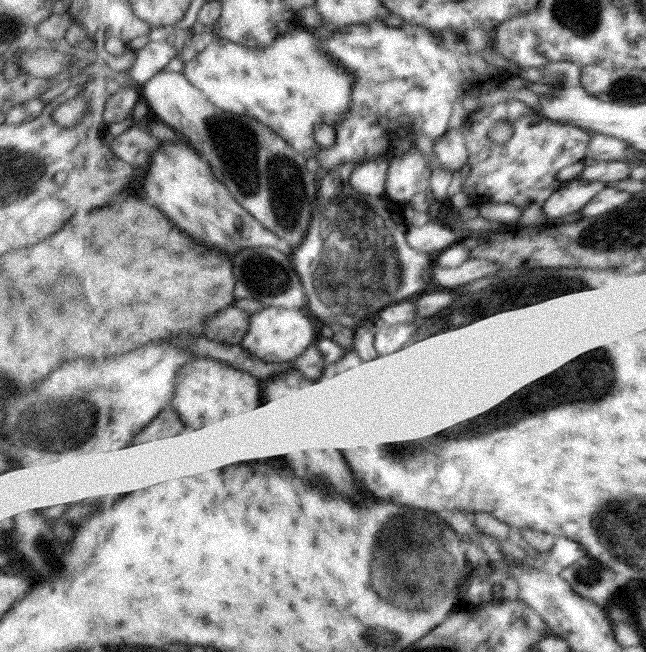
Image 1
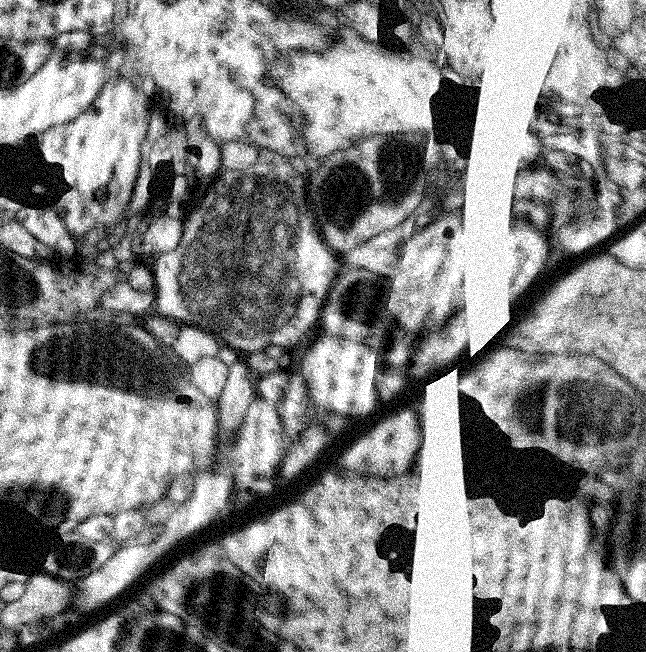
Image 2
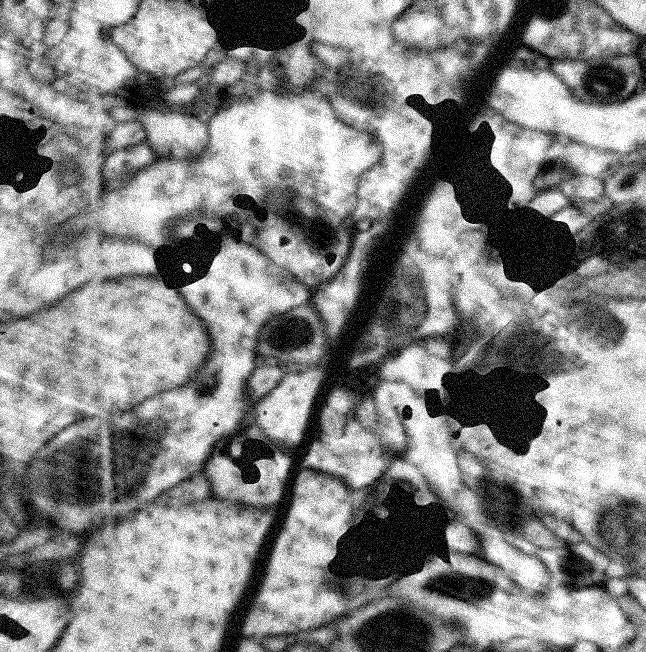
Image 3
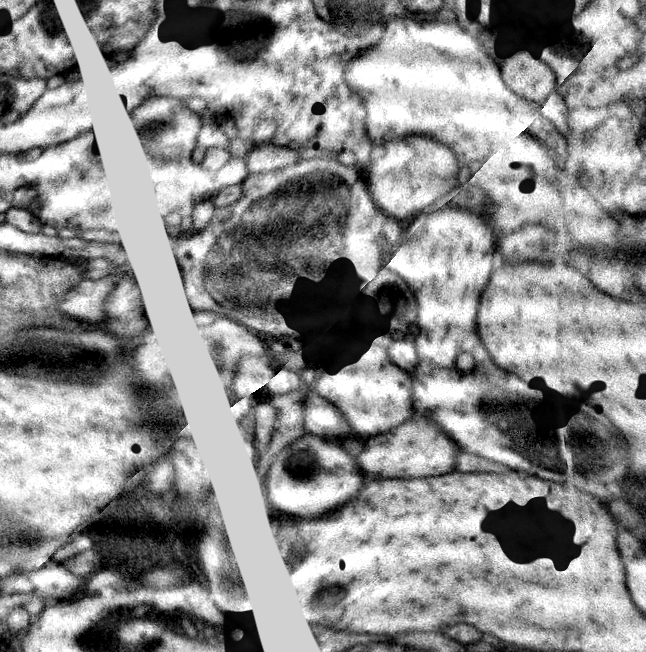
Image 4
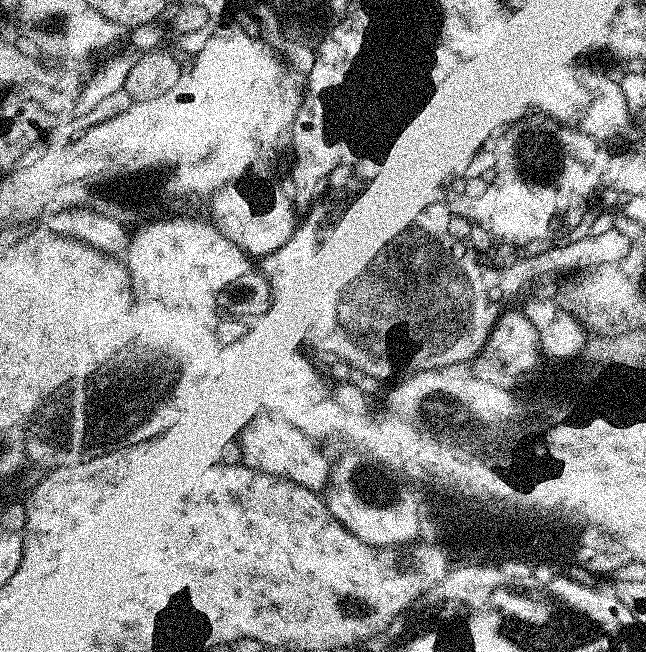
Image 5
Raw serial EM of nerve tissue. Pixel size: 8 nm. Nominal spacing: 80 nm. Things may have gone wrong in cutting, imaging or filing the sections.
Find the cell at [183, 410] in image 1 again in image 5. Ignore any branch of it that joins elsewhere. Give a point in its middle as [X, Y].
[271, 443]

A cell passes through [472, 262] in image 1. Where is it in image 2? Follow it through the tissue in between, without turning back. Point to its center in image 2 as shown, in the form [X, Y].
[123, 298]

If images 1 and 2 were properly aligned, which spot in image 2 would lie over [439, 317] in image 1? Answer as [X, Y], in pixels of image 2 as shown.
[162, 343]

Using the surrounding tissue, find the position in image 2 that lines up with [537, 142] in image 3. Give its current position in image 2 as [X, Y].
[52, 144]

